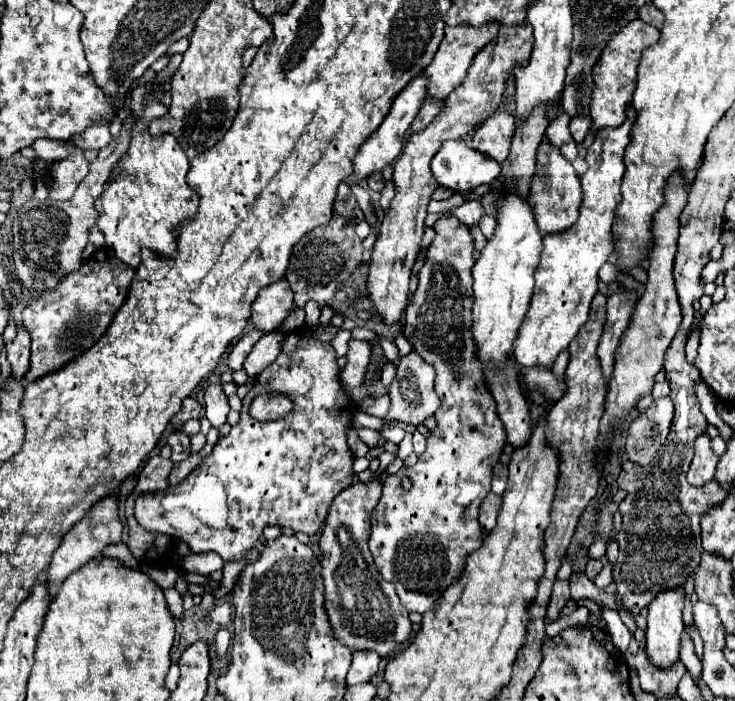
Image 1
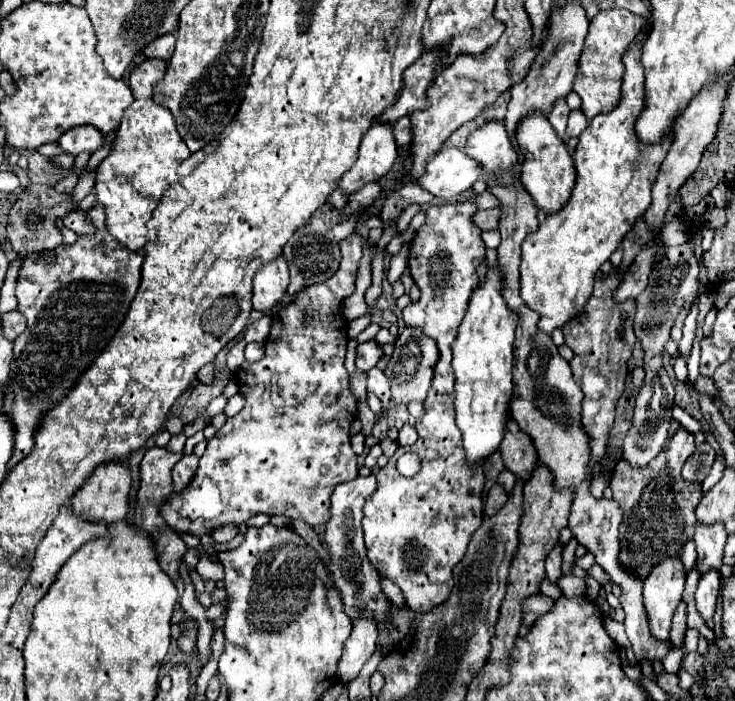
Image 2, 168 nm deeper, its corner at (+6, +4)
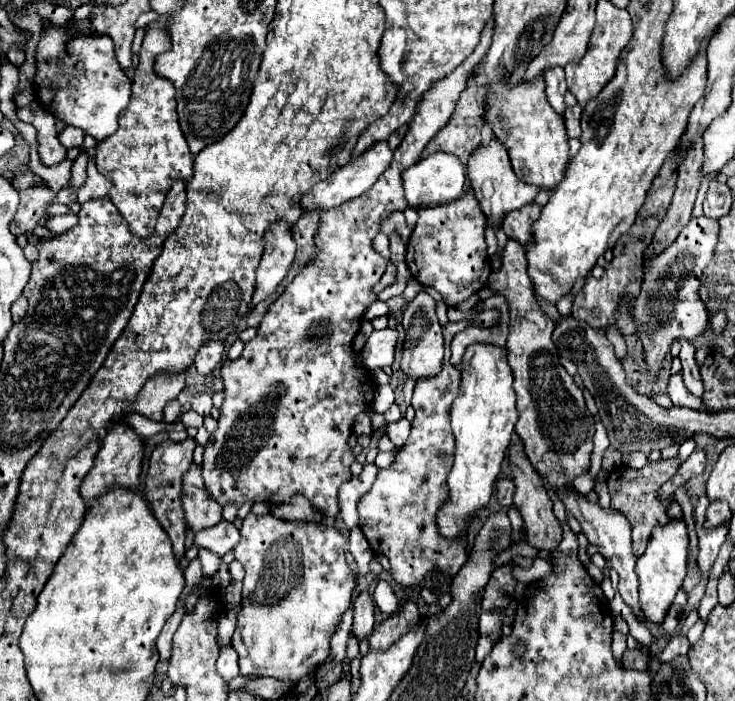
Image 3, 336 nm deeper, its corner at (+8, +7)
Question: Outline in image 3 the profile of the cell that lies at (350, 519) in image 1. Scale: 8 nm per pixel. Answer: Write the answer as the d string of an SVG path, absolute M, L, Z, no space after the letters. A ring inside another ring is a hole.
M365 465L359 477L353 477L339 487L339 519L345 533L351 533L359 525L357 501L371 489L375 475L377 475L377 467Z

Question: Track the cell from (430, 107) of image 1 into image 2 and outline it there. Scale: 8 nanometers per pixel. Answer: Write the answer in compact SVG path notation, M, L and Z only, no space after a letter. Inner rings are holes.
M403 116L399 118L395 124L393 124L393 134L395 134L395 142L397 146L409 146L409 138L411 138L411 122L409 122L409 116Z

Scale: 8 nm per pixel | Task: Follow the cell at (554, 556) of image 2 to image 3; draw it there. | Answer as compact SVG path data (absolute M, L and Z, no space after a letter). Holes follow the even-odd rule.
M517 435L511 437L511 447L509 447L509 465L511 465L511 473L513 473L513 483L515 483L515 507L519 509L519 513L523 515L525 521L525 529L527 529L527 543L533 545L535 549L543 549L553 553L557 549L557 545L561 543L561 523L555 519L553 515L553 501L543 485L543 479L539 477L539 473L533 469L531 461L527 459L525 451L523 451L523 443Z

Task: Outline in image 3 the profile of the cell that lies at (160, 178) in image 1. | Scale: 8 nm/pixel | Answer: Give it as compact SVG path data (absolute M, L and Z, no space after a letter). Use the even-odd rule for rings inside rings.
M163 17L149 23L143 47L139 51L141 59L135 69L131 103L119 115L119 129L103 139L95 149L95 165L101 175L107 175L113 183L109 191L111 203L129 223L129 231L137 237L149 237L155 231L159 211L163 207L165 195L175 181L189 179L193 159L183 139L181 127L175 113L175 89L167 79L153 75L153 63L159 53L171 49L171 39L167 39Z

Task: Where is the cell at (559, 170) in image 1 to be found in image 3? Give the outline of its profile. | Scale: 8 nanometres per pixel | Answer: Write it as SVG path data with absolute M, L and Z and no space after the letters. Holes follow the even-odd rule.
M505 79L493 93L487 93L487 103L489 109L485 111L485 121L493 125L493 135L509 147L515 175L539 189L555 189L563 181L569 165L569 143L563 117L547 103L543 79L537 79L535 83L519 83L515 87L509 87L509 81Z

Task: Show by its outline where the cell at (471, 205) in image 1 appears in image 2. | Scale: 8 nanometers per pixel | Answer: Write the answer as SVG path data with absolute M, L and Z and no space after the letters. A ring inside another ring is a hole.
M501 208L493 210L479 210L473 220L481 230L497 230L499 228L499 218L501 218Z

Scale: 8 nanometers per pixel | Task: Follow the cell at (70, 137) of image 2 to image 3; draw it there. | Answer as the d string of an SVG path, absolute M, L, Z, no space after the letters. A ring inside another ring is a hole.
M65 127L61 133L59 133L59 141L71 149L71 147L81 147L83 145L83 139L85 139L85 131L79 131L79 127Z

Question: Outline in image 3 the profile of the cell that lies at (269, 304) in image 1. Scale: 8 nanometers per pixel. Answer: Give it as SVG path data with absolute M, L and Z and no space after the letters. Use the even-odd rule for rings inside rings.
M285 223L271 225L267 231L267 243L263 257L257 267L257 287L253 295L253 305L261 303L275 291L275 287L285 279L291 263L295 259L295 241L291 233L285 231Z

